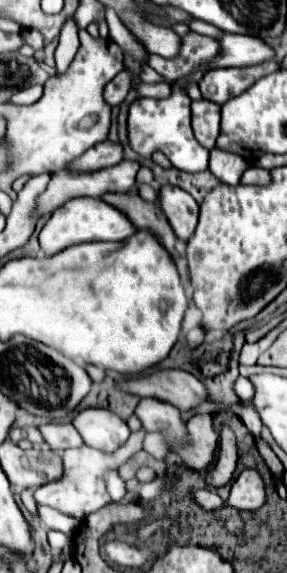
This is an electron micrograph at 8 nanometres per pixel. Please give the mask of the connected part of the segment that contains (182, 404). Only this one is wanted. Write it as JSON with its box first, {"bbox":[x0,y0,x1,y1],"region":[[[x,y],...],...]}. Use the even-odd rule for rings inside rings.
{"bbox":[120,370,210,412],"region":[[[160,370],[140,380],[122,382],[120,388],[138,394],[140,398],[152,396],[174,404],[180,412],[190,412],[202,402],[210,400],[208,388],[190,372],[184,370]]]}

